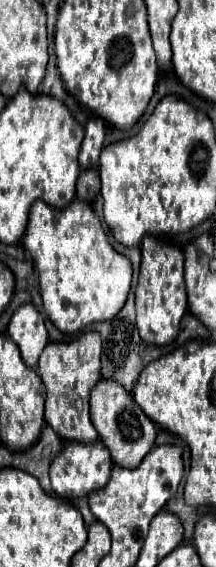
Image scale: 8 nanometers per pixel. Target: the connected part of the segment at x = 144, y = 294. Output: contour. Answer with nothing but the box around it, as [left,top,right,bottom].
[135,236,187,344]

